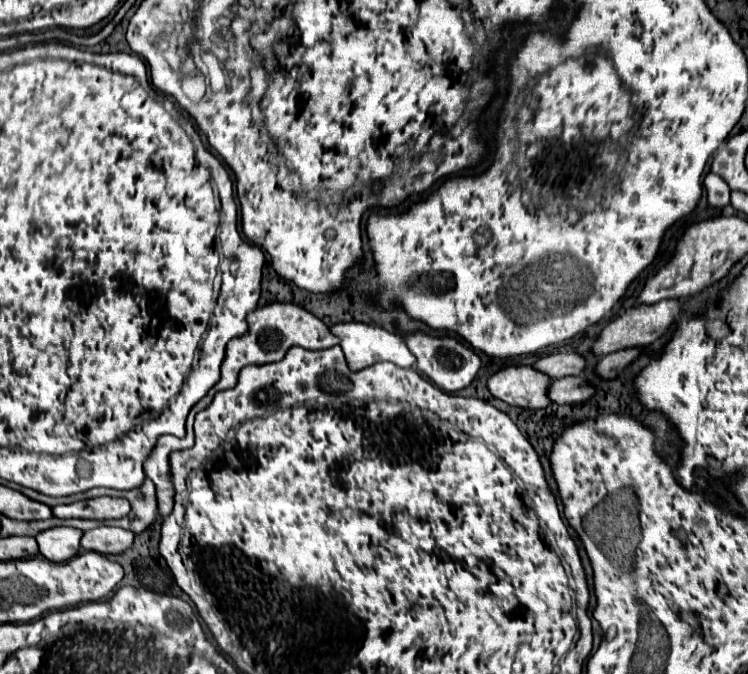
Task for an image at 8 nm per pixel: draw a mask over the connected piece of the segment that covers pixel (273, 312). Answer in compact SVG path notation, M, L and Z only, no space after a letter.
M274 302L274 304L260 306L260 308L252 310L246 320L248 320L246 334L232 338L226 346L222 378L212 388L214 392L234 388L238 382L238 374L244 366L250 366L250 364L260 366L260 364L278 362L286 356L286 350L292 346L302 346L308 350L324 350L324 348L332 348L336 344L340 344L340 340L330 332L330 328L320 318L316 318L314 314L310 314L308 310L304 310L302 306L292 304L292 302Z

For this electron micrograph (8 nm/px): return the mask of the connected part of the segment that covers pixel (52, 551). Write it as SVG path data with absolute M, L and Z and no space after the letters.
M68 526L50 528L40 532L40 536L36 536L42 556L46 556L52 562L66 562L72 556L76 556L80 550L80 538L82 530Z

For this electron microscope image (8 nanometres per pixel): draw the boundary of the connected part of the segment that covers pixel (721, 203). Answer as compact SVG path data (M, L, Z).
M714 172L706 174L704 188L706 188L706 194L708 194L708 202L712 206L724 208L724 206L730 204L730 186L718 174L714 174Z

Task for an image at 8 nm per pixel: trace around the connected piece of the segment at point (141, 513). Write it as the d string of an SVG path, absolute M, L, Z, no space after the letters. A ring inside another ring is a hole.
M146 480L138 490L132 490L132 496L128 496L132 504L132 512L128 514L128 520L120 520L120 528L132 530L134 534L144 532L158 516L158 500L156 500L156 486L152 480Z

